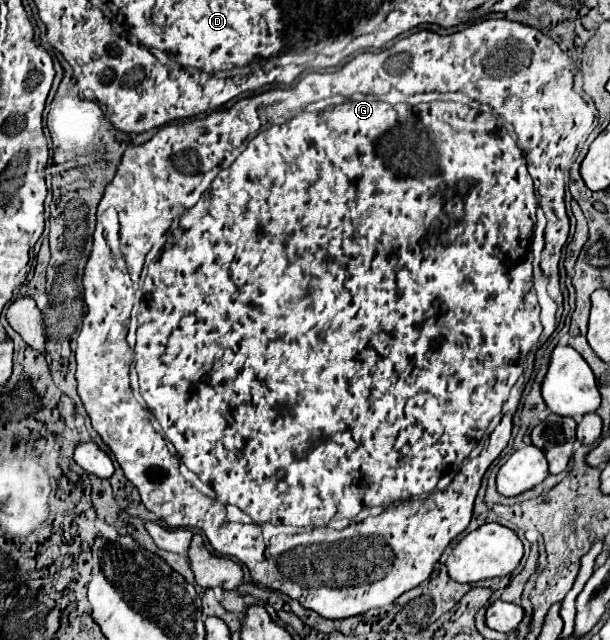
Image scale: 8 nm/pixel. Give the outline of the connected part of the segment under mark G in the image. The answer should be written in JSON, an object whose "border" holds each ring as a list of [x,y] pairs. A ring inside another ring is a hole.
{"border":[[[493,18],[493,20],[483,20],[483,22],[479,22],[479,24],[473,24],[473,26],[469,26],[469,28],[465,28],[465,30],[459,30],[459,32],[455,32],[455,34],[449,34],[449,36],[439,36],[439,34],[435,34],[435,32],[427,32],[427,30],[419,30],[419,32],[415,32],[415,33],[408,33],[408,34],[405,34],[405,35],[404,35],[404,34],[403,34],[403,35],[401,35],[401,36],[398,36],[398,37],[396,37],[396,38],[394,38],[394,39],[393,39],[393,40],[392,40],[392,41],[391,41],[391,42],[387,42],[387,44],[385,44],[385,46],[383,46],[383,48],[365,48],[365,46],[369,46],[369,44],[373,44],[373,42],[375,42],[375,36],[377,36],[377,32],[379,32],[379,30],[375,30],[375,32],[371,32],[371,34],[367,34],[367,36],[359,36],[359,38],[357,38],[357,40],[355,40],[355,46],[347,46],[347,48],[345,48],[345,50],[343,50],[343,52],[341,52],[341,62],[339,62],[339,60],[337,60],[337,62],[325,62],[325,64],[323,64],[323,66],[321,66],[321,62],[319,62],[319,58],[317,58],[317,60],[315,60],[315,58],[309,58],[309,54],[305,54],[305,56],[299,56],[299,54],[297,54],[297,56],[295,56],[295,54],[289,54],[289,56],[285,56],[285,58],[283,58],[283,64],[309,64],[309,68],[307,68],[307,70],[303,70],[303,72],[301,72],[301,74],[299,74],[299,76],[297,76],[297,78],[295,78],[295,80],[293,80],[293,82],[291,82],[291,84],[269,84],[269,90],[267,90],[267,91],[264,91],[264,92],[261,92],[261,93],[258,93],[258,92],[257,92],[257,93],[255,93],[255,94],[253,94],[253,95],[251,95],[251,96],[249,96],[249,97],[247,97],[247,98],[243,98],[243,100],[239,100],[239,102],[237,102],[237,104],[233,104],[233,106],[231,106],[231,110],[217,110],[217,112],[213,112],[213,114],[209,114],[209,116],[205,116],[205,118],[197,118],[197,120],[191,120],[191,122],[185,122],[185,124],[171,124],[171,126],[165,126],[165,128],[161,128],[161,130],[159,130],[159,132],[157,132],[157,134],[155,134],[155,136],[153,136],[153,138],[151,138],[151,140],[149,140],[149,142],[145,142],[145,144],[141,144],[141,146],[139,146],[139,148],[135,148],[135,154],[131,154],[131,156],[129,156],[129,150],[127,150],[127,154],[125,154],[125,156],[123,156],[123,162],[121,162],[121,166],[119,166],[119,172],[117,172],[117,176],[115,176],[115,180],[113,180],[113,182],[111,182],[111,184],[109,184],[109,186],[107,186],[107,194],[105,194],[105,196],[107,196],[107,200],[103,200],[103,202],[105,202],[105,204],[107,204],[107,206],[101,206],[101,208],[99,208],[99,212],[105,212],[105,210],[107,210],[107,208],[111,208],[111,206],[113,206],[113,208],[115,208],[115,210],[117,210],[117,212],[119,212],[119,222],[121,222],[121,246],[123,246],[123,256],[125,256],[125,261],[126,261],[126,263],[127,263],[127,267],[128,267],[128,270],[127,270],[127,272],[126,272],[126,273],[125,273],[125,272],[121,272],[121,270],[119,270],[119,268],[117,268],[117,266],[115,266],[115,260],[113,260],[113,256],[111,256],[111,250],[109,250],[109,246],[107,246],[107,240],[105,240],[105,232],[103,232],[103,226],[101,226],[101,222],[97,222],[97,230],[95,230],[95,242],[93,242],[93,252],[91,252],[91,256],[89,256],[89,260],[87,260],[87,266],[85,266],[85,274],[83,274],[83,286],[85,286],[85,292],[83,292],[83,296],[85,296],[85,306],[87,306],[87,314],[85,314],[85,320],[83,320],[83,328],[81,328],[81,334],[79,334],[79,338],[77,338],[77,372],[75,372],[75,378],[77,378],[77,388],[79,388],[79,396],[81,396],[81,400],[83,400],[83,406],[85,406],[85,410],[87,410],[87,414],[89,414],[89,418],[91,418],[91,424],[93,424],[93,428],[95,428],[95,430],[97,430],[97,432],[99,432],[99,436],[101,436],[101,440],[103,440],[103,442],[105,442],[105,444],[107,444],[107,446],[109,446],[109,450],[111,450],[111,452],[113,452],[113,454],[115,454],[115,458],[117,458],[117,462],[119,462],[119,466],[121,466],[121,468],[123,468],[123,474],[125,474],[125,476],[127,476],[127,480],[129,480],[129,482],[131,482],[131,484],[133,484],[133,486],[135,486],[135,488],[137,488],[137,490],[139,490],[139,494],[141,494],[141,500],[143,500],[143,504],[145,504],[145,508],[147,508],[147,510],[151,510],[151,512],[153,512],[153,514],[155,514],[155,516],[157,516],[157,518],[159,518],[159,520],[165,520],[165,522],[167,522],[167,526],[173,526],[173,528],[199,528],[199,530],[201,530],[201,532],[205,532],[205,536],[207,536],[207,540],[209,540],[209,544],[211,544],[211,546],[213,546],[213,548],[215,548],[215,552],[219,552],[219,554],[223,554],[223,556],[231,556],[231,558],[237,558],[237,560],[241,560],[241,562],[243,562],[243,564],[245,564],[245,566],[247,566],[247,568],[249,568],[249,572],[251,572],[251,578],[253,578],[253,580],[255,580],[255,582],[257,582],[257,584],[265,584],[265,586],[269,586],[269,588],[273,588],[273,590],[281,590],[281,592],[283,592],[283,594],[287,594],[287,596],[289,596],[289,598],[293,598],[293,600],[299,600],[299,602],[301,602],[301,606],[303,606],[303,608],[307,608],[307,610],[313,610],[313,612],[317,612],[317,614],[321,614],[321,616],[323,616],[323,618],[331,618],[331,620],[337,620],[337,618],[349,618],[349,616],[357,616],[357,614],[363,614],[363,612],[367,612],[367,610],[371,610],[371,608],[381,608],[381,606],[387,606],[387,604],[393,604],[393,602],[395,602],[395,598],[399,598],[399,596],[401,596],[401,594],[403,594],[403,592],[407,592],[407,590],[411,590],[411,588],[415,588],[415,586],[419,586],[419,584],[421,584],[421,582],[425,582],[425,580],[427,580],[427,578],[429,578],[429,574],[431,574],[431,570],[433,570],[433,564],[435,564],[435,562],[437,562],[437,560],[439,560],[439,556],[441,556],[441,554],[443,554],[443,550],[445,550],[445,548],[447,548],[447,546],[449,546],[449,544],[451,544],[451,540],[453,540],[453,538],[457,538],[457,536],[459,536],[459,534],[461,534],[461,532],[463,532],[463,530],[465,530],[465,528],[467,528],[467,524],[469,524],[469,520],[471,520],[471,512],[473,512],[473,502],[475,502],[475,496],[477,496],[477,490],[479,490],[479,486],[481,486],[481,478],[483,478],[483,474],[485,474],[485,472],[487,472],[487,468],[489,468],[489,466],[491,466],[491,462],[493,462],[493,460],[495,460],[495,458],[497,458],[497,456],[499,456],[499,454],[501,454],[501,450],[503,450],[503,448],[505,448],[505,446],[507,446],[507,442],[509,442],[509,438],[511,438],[511,426],[513,426],[513,424],[511,424],[511,420],[513,420],[513,414],[515,414],[515,410],[517,410],[517,408],[518,408],[518,405],[519,405],[519,403],[520,403],[520,399],[521,399],[521,397],[522,397],[522,394],[523,394],[523,390],[524,390],[524,388],[525,388],[525,385],[526,385],[526,384],[520,384],[520,379],[519,379],[519,380],[518,380],[518,382],[517,382],[517,378],[519,378],[519,376],[521,376],[521,374],[523,374],[523,358],[525,358],[525,356],[527,356],[527,352],[529,352],[529,353],[530,353],[530,352],[531,352],[531,350],[533,350],[533,347],[532,347],[532,349],[531,349],[531,346],[533,346],[533,344],[537,344],[537,340],[541,340],[541,330],[543,330],[543,326],[541,326],[541,322],[539,322],[539,304],[537,304],[537,297],[538,297],[538,302],[539,302],[539,300],[541,300],[541,296],[547,296],[547,298],[550,298],[550,297],[551,297],[551,298],[552,298],[552,299],[553,299],[553,300],[554,300],[554,301],[555,301],[555,302],[556,302],[556,303],[557,303],[557,305],[558,305],[558,306],[559,306],[559,307],[562,307],[562,308],[561,308],[561,310],[562,310],[562,309],[563,309],[563,295],[562,295],[562,291],[561,291],[561,288],[560,288],[560,276],[559,276],[559,260],[561,260],[561,248],[563,248],[563,244],[565,244],[565,242],[567,242],[567,236],[569,236],[569,218],[567,218],[567,214],[565,214],[565,202],[563,202],[563,198],[565,198],[565,184],[567,184],[567,182],[569,182],[569,164],[571,164],[571,162],[573,162],[573,158],[575,158],[575,152],[577,152],[577,146],[579,146],[579,142],[581,142],[581,140],[585,140],[585,138],[587,138],[587,134],[589,134],[589,132],[591,132],[591,126],[593,126],[593,112],[591,112],[591,108],[589,108],[589,106],[587,106],[587,102],[585,102],[585,100],[583,100],[583,98],[581,98],[581,96],[579,96],[579,94],[577,94],[577,92],[573,92],[573,74],[571,74],[571,70],[569,70],[569,58],[567,58],[567,54],[565,54],[565,52],[563,52],[563,50],[561,50],[561,48],[559,48],[559,46],[557,46],[557,44],[555,44],[555,42],[553,42],[553,40],[551,40],[551,38],[549,38],[549,36],[545,36],[545,34],[543,34],[543,32],[541,32],[541,30],[537,30],[537,28],[531,28],[531,26],[523,26],[523,24],[519,24],[519,22],[511,22],[511,20],[495,20],[495,18]],[[249,134],[257,134],[257,136],[255,136],[255,138],[253,138],[253,140],[251,140],[251,142],[249,142],[249,144],[247,144],[247,148],[245,148],[245,152],[241,152],[241,154],[239,154],[239,156],[237,156],[237,160],[233,160],[233,164],[231,164],[231,166],[229,166],[229,168],[223,168],[223,170],[221,170],[221,169],[220,169],[220,166],[221,166],[221,162],[223,162],[223,160],[225,160],[225,158],[227,158],[227,156],[229,156],[229,154],[231,154],[231,152],[233,152],[233,150],[235,150],[235,148],[239,148],[239,146],[243,146],[243,142],[245,142],[245,140],[247,140],[247,136],[249,136]],[[179,216],[181,216],[181,220],[179,220],[179,228],[177,228],[177,230],[173,230],[173,232],[171,232],[171,234],[169,234],[169,238],[167,238],[167,242],[166,242],[166,241],[160,241],[160,242],[161,242],[161,243],[157,243],[157,244],[155,244],[155,242],[157,242],[157,238],[161,238],[161,236],[163,236],[163,234],[165,234],[165,232],[167,232],[167,230],[169,230],[169,228],[171,228],[171,224],[173,224],[173,220],[175,220],[175,218],[179,218]],[[139,298],[140,298],[140,299],[141,299],[141,308],[139,308],[139,314],[137,314],[137,320],[139,320],[139,328],[137,328],[137,346],[135,346],[135,369],[136,369],[136,372],[137,372],[137,375],[138,375],[138,378],[130,378],[130,384],[129,384],[129,368],[131,368],[131,364],[133,364],[133,350],[131,350],[131,348],[129,348],[129,346],[127,346],[127,340],[125,340],[125,336],[127,336],[127,330],[129,330],[129,316],[131,316],[131,310],[133,310],[133,304],[135,304],[135,300],[139,300]],[[503,404],[505,404],[505,405],[506,405],[506,406],[508,406],[508,407],[511,407],[511,408],[509,408],[509,410],[507,410],[507,412],[505,412],[505,416],[503,416],[503,420],[501,420],[501,422],[499,422],[499,426],[497,426],[497,428],[495,428],[495,430],[493,430],[493,432],[491,432],[491,434],[489,434],[489,438],[487,438],[487,446],[485,446],[485,448],[483,448],[483,452],[481,452],[481,454],[479,454],[479,456],[477,456],[477,458],[473,458],[473,460],[471,460],[471,462],[469,462],[469,464],[463,464],[463,468],[461,468],[461,470],[459,470],[459,474],[457,474],[457,476],[455,476],[455,478],[453,478],[453,482],[451,482],[451,484],[449,484],[449,488],[447,488],[447,490],[443,490],[443,491],[439,491],[439,490],[437,490],[437,491],[436,491],[436,490],[435,490],[435,489],[436,489],[436,486],[437,486],[437,483],[438,483],[438,482],[439,482],[439,478],[441,478],[441,476],[443,476],[443,474],[447,474],[447,472],[449,472],[449,470],[451,470],[451,468],[455,468],[455,466],[459,466],[459,464],[461,464],[461,462],[463,462],[463,460],[465,460],[465,458],[467,458],[467,456],[469,456],[469,454],[471,454],[471,450],[473,450],[473,448],[475,448],[475,446],[477,446],[477,442],[479,442],[479,440],[481,440],[481,438],[483,438],[483,434],[485,434],[485,430],[487,430],[487,426],[489,426],[489,422],[491,422],[491,420],[493,420],[493,416],[495,416],[495,414],[499,414],[499,412],[501,412],[501,408],[503,408]],[[165,441],[166,441],[166,444],[167,444],[167,445],[169,445],[169,444],[168,444],[168,443],[167,443],[167,441],[169,441],[169,442],[170,442],[170,443],[173,443],[173,446],[175,446],[175,450],[177,450],[177,456],[176,456],[176,457],[177,457],[177,458],[175,458],[175,456],[174,456],[174,449],[172,449],[172,450],[171,450],[171,451],[170,451],[170,450],[169,450],[169,448],[168,448],[168,447],[167,447],[167,446],[165,446]],[[263,522],[271,522],[271,524],[274,524],[274,525],[281,525],[281,524],[285,524],[285,525],[287,525],[287,526],[288,526],[288,534],[277,534],[277,536],[271,536],[271,538],[269,538],[269,540],[265,540],[265,536],[263,536],[263,528],[261,528],[261,524],[263,524]]]}

